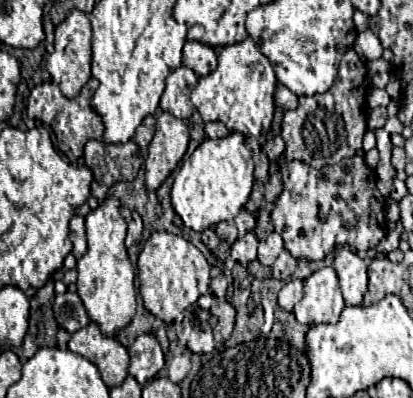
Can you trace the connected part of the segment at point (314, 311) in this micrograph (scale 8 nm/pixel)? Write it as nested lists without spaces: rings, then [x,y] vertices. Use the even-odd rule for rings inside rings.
[[[320,268],[304,280],[304,298],[294,306],[294,316],[300,324],[338,322],[344,308],[344,298],[338,286],[334,268]]]

